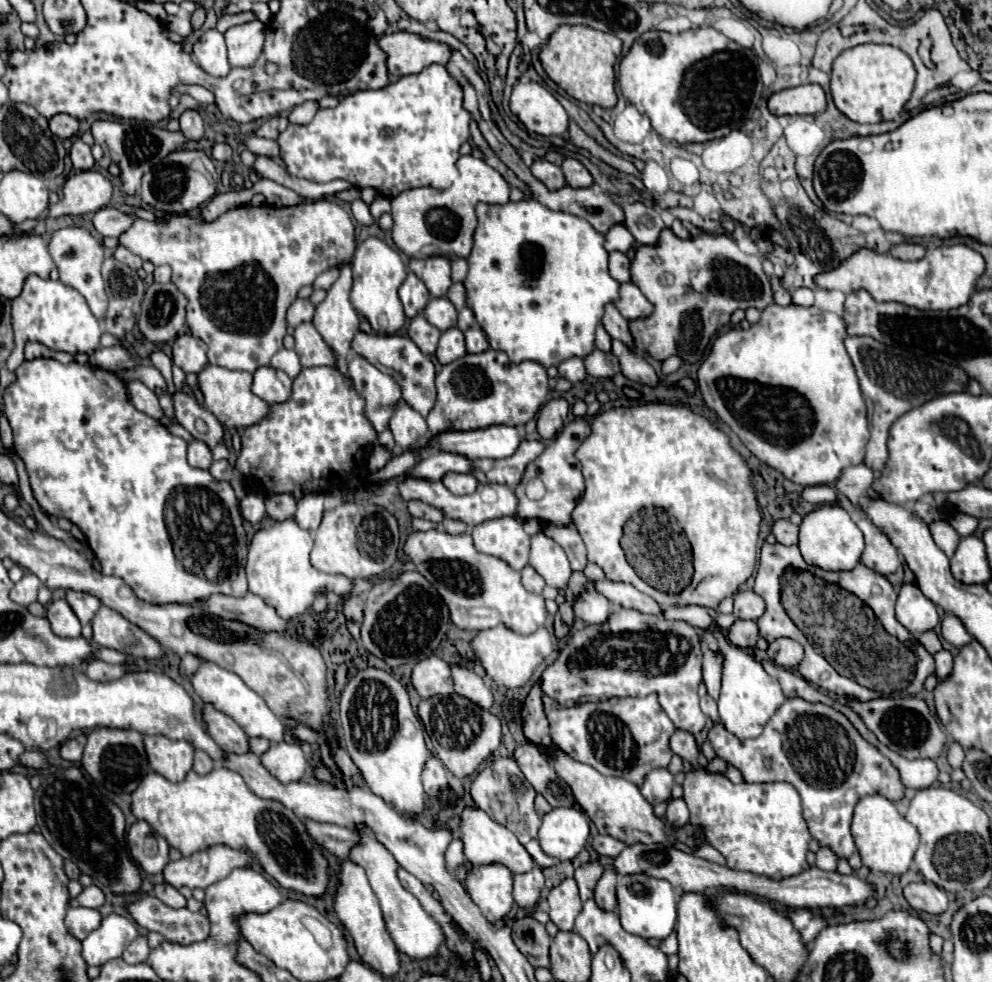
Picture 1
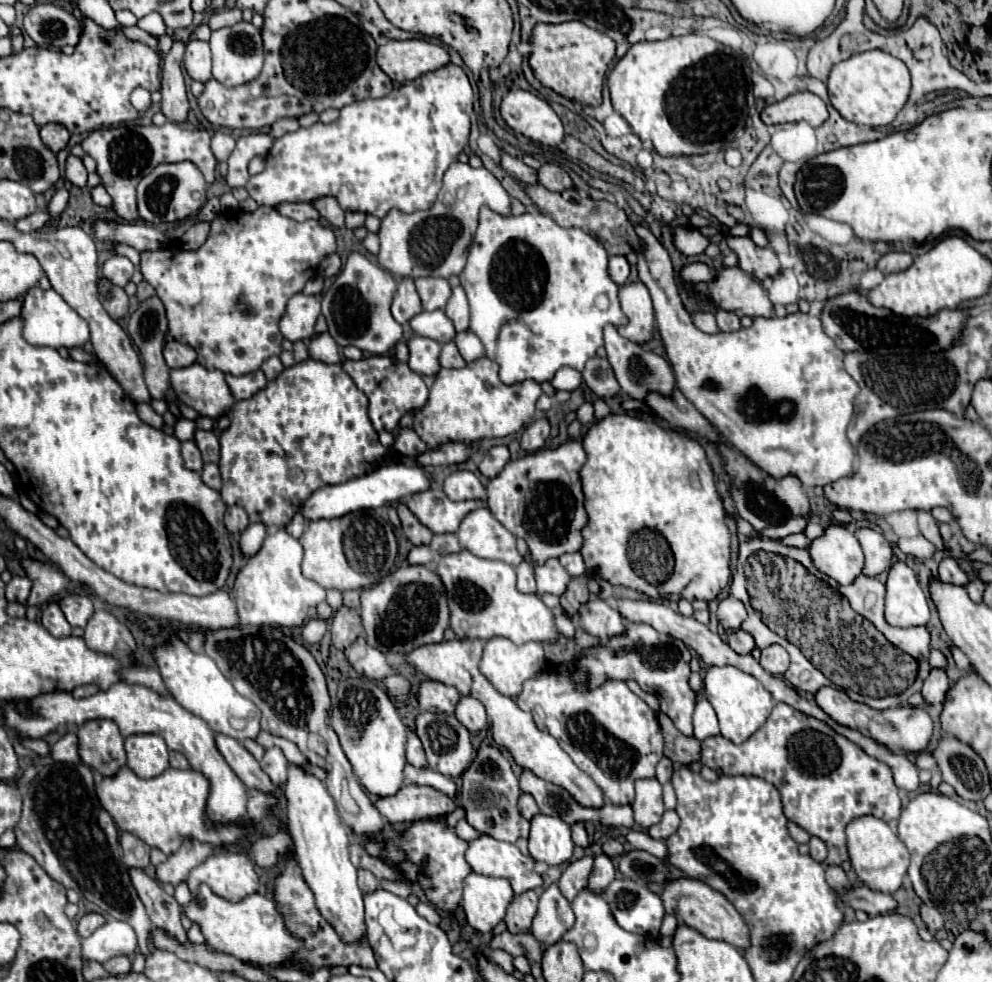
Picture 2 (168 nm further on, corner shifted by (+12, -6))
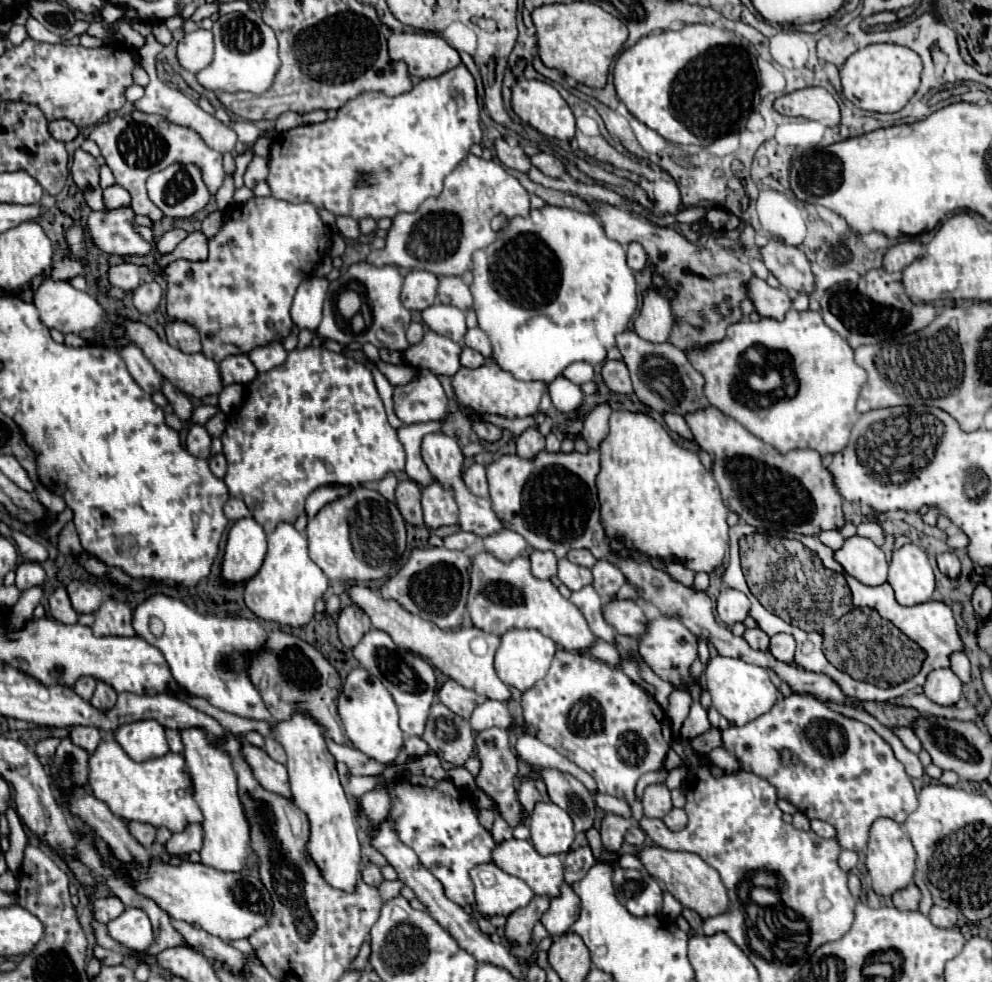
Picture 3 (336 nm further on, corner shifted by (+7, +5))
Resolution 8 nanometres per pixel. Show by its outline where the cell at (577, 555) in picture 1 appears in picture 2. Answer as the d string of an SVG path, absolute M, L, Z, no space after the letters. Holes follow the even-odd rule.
M568 553L568 555L560 557L560 563L564 565L564 569L572 577L578 577L578 575L584 575L586 573L586 565L584 565L584 559L582 559L580 553Z

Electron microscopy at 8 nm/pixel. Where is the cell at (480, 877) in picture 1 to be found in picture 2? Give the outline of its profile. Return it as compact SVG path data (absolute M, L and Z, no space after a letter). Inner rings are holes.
M470 873L464 879L462 907L468 925L480 933L492 933L492 929L504 919L506 907L512 899L514 891L508 879L494 879L478 873Z

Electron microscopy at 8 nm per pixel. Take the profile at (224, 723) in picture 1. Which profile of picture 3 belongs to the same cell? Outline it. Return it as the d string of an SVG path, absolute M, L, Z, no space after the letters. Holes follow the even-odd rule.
M243 742L241 744L241 758L245 758L245 762L251 766L253 776L257 778L257 782L265 788L271 790L275 794L281 794L285 798L291 798L291 790L289 790L289 780L287 780L287 768L275 760L271 760L265 750Z

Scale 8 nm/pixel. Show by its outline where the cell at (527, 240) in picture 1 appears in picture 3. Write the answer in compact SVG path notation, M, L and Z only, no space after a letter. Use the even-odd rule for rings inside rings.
M561 206L531 210L527 218L505 218L497 214L491 222L499 236L487 248L473 254L473 308L479 328L489 336L495 362L517 380L551 382L573 362L601 364L615 336L627 330L637 310L635 276L625 262L625 248L611 240L593 214Z

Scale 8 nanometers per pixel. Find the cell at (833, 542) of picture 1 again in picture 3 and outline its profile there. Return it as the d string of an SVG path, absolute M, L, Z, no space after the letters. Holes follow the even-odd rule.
M851 536L851 538L845 538L843 546L839 550L833 552L835 556L835 562L839 562L843 566L843 570L857 578L859 582L867 584L867 586L879 586L887 580L887 560L885 560L885 554L881 552L881 548L877 548L873 542L869 542L869 538L861 538L861 536Z

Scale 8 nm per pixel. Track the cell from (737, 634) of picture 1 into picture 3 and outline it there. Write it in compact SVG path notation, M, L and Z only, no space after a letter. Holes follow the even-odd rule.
M747 628L743 638L753 650L767 650L769 648L769 636L761 628Z

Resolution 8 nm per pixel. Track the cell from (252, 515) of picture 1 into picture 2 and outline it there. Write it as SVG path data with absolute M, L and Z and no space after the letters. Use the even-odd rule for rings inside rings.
M238 505L228 507L226 515L224 515L224 525L230 533L242 533L248 527L248 515L244 513L244 509L240 509Z

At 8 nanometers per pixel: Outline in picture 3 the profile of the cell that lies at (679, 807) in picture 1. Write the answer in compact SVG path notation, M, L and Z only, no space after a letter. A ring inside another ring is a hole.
M673 808L665 818L663 818L665 826L671 830L681 830L687 824L687 814L683 808Z

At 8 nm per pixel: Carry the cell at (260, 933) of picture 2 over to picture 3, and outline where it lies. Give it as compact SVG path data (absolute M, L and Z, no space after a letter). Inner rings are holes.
M117 858L111 860L113 866L125 866L137 884L139 894L153 898L171 918L185 920L189 924L199 924L205 932L221 938L223 942L249 938L255 930L269 922L273 910L273 902L269 892L265 890L259 876L245 874L245 872L221 872L209 866L183 862L181 866L171 866L161 860L153 860L151 866L145 870L141 866L129 866L119 862Z

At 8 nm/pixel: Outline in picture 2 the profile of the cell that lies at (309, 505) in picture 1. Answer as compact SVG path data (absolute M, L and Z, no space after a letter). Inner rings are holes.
M296 513L296 517L288 523L288 527L286 527L286 531L292 535L292 537L300 537L302 535L302 531L304 531L304 525L306 525L306 521L304 521L304 517L300 517L300 513Z

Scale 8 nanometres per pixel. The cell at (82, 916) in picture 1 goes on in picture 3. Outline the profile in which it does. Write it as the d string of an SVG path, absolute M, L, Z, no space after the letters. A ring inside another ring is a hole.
M107 896L107 898L101 898L101 900L93 902L93 916L101 924L107 924L109 920L117 918L123 910L125 910L123 902L115 896Z

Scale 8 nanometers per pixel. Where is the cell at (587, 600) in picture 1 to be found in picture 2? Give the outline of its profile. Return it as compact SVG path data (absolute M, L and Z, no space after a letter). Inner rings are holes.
M590 599L580 607L580 627L598 639L624 633L624 617L602 599Z

